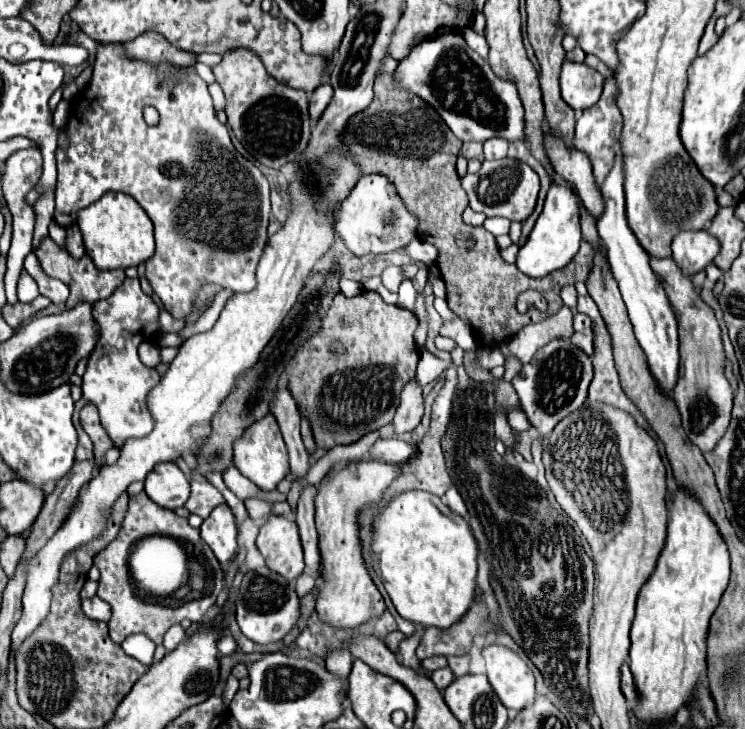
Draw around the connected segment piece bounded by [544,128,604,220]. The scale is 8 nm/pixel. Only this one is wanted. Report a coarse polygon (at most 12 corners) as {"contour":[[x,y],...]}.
{"contour":[[544,128],[552,170],[576,188],[588,214],[598,220],[604,198],[590,158]]}

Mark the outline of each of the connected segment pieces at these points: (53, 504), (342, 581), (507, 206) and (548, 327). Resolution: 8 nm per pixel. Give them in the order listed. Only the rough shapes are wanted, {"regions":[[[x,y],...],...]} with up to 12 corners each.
{"regions":[[[94,460],[72,470],[46,496],[26,542],[22,562],[52,538],[74,498],[96,470]],[[362,460],[320,484],[316,612],[358,628],[386,610],[356,514],[398,466]],[[484,162],[462,186],[470,208],[524,222],[538,174],[524,162]],[[562,306],[544,322],[524,326],[508,342],[504,356],[522,364],[556,338],[574,334],[572,312]]]}

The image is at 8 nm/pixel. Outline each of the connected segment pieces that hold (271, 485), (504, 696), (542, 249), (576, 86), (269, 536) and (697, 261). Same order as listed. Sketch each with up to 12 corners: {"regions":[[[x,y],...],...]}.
{"regions":[[[276,418],[236,440],[234,466],[260,490],[288,474]],[[512,650],[482,652],[486,676],[514,712],[534,702],[534,674]],[[552,182],[516,266],[562,270],[580,248],[580,200]],[[564,62],[564,102],[586,110],[602,94],[604,78],[594,68]],[[270,516],[256,548],[288,582],[304,572],[296,522]],[[706,230],[672,240],[672,260],[684,276],[704,270],[720,244]]]}

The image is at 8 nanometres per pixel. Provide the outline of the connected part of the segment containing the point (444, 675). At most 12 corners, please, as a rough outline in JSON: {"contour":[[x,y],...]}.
{"contour":[[450,668],[430,674],[432,682],[442,690],[454,680]]}

